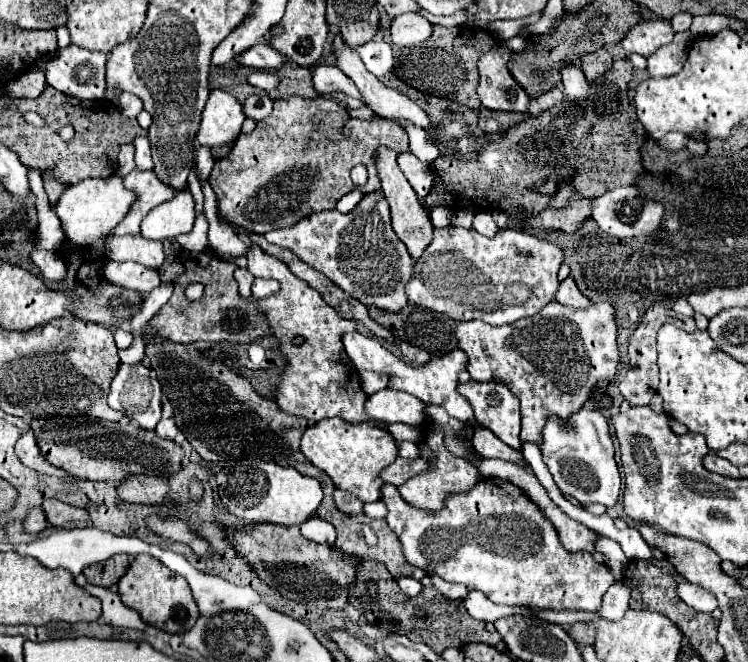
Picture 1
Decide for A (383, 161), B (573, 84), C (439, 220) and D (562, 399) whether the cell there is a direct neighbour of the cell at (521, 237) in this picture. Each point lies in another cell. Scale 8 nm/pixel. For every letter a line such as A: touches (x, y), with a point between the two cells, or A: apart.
A: touches (427, 245)
B: apart
C: touches (442, 228)
D: touches (505, 324)

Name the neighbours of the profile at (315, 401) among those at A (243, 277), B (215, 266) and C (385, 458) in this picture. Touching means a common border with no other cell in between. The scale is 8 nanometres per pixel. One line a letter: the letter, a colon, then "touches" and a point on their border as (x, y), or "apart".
A: touches (250, 272)
B: touches (265, 317)
C: touches (341, 418)

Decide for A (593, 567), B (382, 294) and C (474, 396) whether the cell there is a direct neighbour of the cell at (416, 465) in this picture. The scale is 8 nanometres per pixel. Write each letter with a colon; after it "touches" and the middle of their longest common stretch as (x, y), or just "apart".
A: touches (391, 484)
B: apart
C: apart

